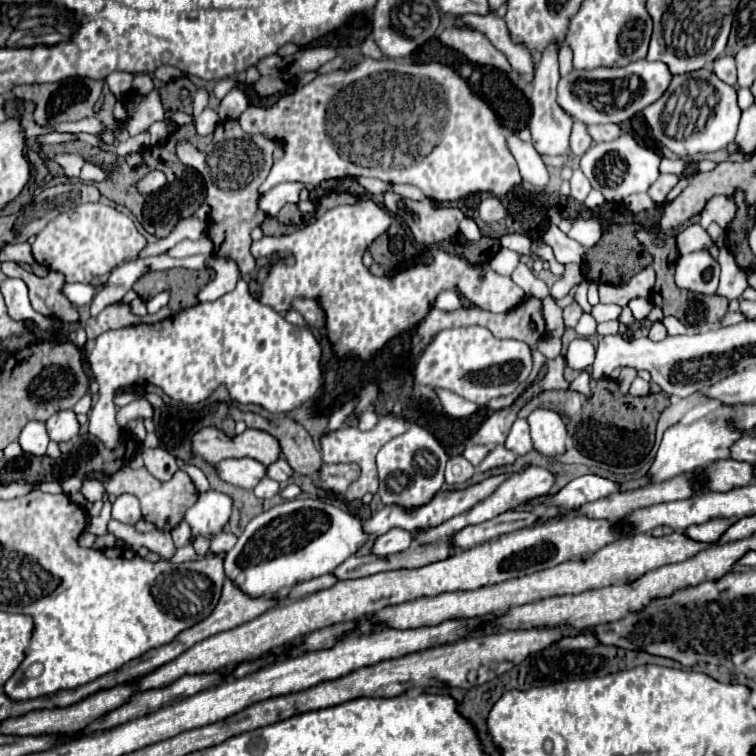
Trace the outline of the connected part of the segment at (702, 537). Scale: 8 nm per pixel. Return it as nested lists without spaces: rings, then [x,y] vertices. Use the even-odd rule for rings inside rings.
[[[734,518],[704,522],[702,526],[690,526],[690,530],[686,530],[686,534],[690,534],[690,538],[700,540],[700,542],[716,542],[720,538],[722,530],[726,530],[726,526],[730,526],[730,522],[734,522]]]

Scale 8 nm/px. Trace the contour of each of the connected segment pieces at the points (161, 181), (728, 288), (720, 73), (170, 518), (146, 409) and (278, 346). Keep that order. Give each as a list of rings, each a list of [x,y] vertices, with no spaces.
[[[154,170],[138,182],[138,188],[140,188],[140,192],[154,192],[154,190],[160,190],[164,184],[166,184],[166,176],[162,172]]]
[[[720,248],[720,254],[718,254],[718,262],[720,262],[720,286],[718,286],[718,292],[720,296],[732,300],[732,298],[742,298],[742,292],[748,288],[748,282],[746,282],[746,270],[742,270],[734,256],[728,252],[728,248]]]
[[[722,56],[722,58],[718,58],[718,60],[714,62],[714,74],[716,74],[722,82],[726,82],[726,84],[730,84],[730,86],[736,86],[736,62],[734,62],[734,58],[732,58],[732,56]]]
[[[122,466],[114,476],[108,478],[108,482],[106,482],[106,492],[108,492],[108,494],[114,494],[114,496],[124,494],[124,492],[134,494],[134,496],[140,500],[144,520],[146,520],[146,522],[152,522],[158,530],[166,530],[166,532],[172,530],[172,528],[184,518],[184,512],[186,512],[186,510],[196,502],[196,498],[198,498],[198,492],[196,492],[192,480],[188,478],[188,474],[184,474],[184,472],[180,472],[180,470],[172,476],[172,480],[162,482],[162,480],[154,478],[146,468],[130,470],[128,466]]]
[[[136,398],[132,404],[122,406],[116,414],[118,422],[130,422],[130,420],[138,420],[138,418],[152,418],[152,406],[144,398]]]
[[[238,280],[238,286],[232,292],[214,302],[196,304],[155,324],[138,324],[100,334],[90,346],[88,362],[100,386],[98,406],[112,406],[114,394],[132,384],[154,384],[170,398],[184,404],[202,402],[214,392],[216,386],[226,384],[230,398],[240,404],[258,404],[268,412],[290,412],[316,396],[322,382],[320,356],[322,350],[310,330],[286,322],[282,314],[260,304],[250,296],[248,284]]]

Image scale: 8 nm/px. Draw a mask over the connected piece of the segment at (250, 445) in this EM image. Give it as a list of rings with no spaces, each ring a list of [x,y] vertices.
[[[208,426],[192,436],[192,452],[210,464],[226,458],[254,458],[268,466],[280,456],[280,446],[262,430],[246,428],[242,434],[230,438],[216,426]]]

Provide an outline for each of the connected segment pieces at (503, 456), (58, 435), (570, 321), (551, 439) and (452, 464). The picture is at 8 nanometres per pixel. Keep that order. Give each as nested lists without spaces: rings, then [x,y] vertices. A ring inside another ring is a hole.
[[[498,444],[498,446],[494,446],[494,448],[488,452],[488,456],[480,462],[480,470],[484,472],[484,470],[490,470],[490,468],[498,468],[498,466],[504,466],[504,464],[512,464],[514,458],[516,458],[516,454],[514,454],[512,450],[508,450],[506,446]]]
[[[60,410],[60,412],[56,412],[54,416],[48,418],[46,430],[48,430],[50,440],[64,442],[64,440],[70,440],[70,438],[78,436],[80,424],[76,420],[74,410]]]
[[[576,302],[564,308],[564,324],[566,324],[568,328],[574,328],[574,326],[578,324],[580,316],[582,316],[582,308],[580,308]]]
[[[538,408],[528,416],[534,448],[544,456],[558,456],[566,450],[566,426],[554,410]]]
[[[452,456],[446,464],[446,484],[466,482],[474,474],[474,466],[464,456]]]

